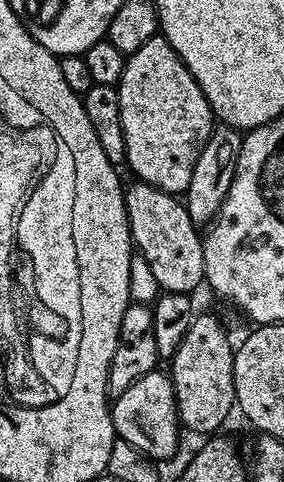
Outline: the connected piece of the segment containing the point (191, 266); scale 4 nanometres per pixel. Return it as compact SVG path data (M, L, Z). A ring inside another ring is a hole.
M134 184L126 186L123 198L138 256L149 263L149 271L153 271L162 292L194 294L194 289L205 281L205 251L195 220L176 194L166 193L155 185Z

